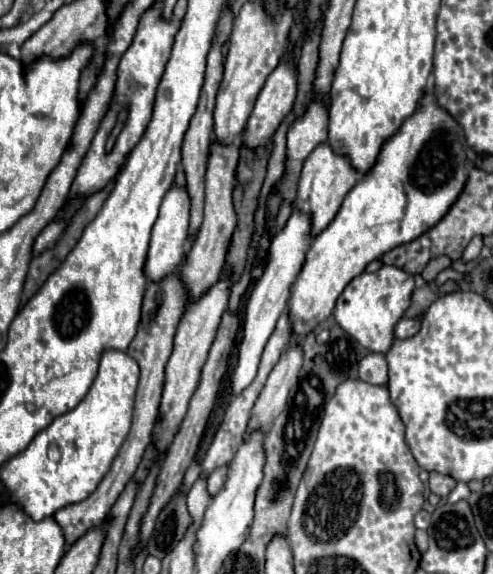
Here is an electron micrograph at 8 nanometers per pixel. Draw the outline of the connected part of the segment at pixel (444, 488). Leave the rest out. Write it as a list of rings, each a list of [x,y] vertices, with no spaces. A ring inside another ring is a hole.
[[[436,471],[430,473],[430,491],[436,493],[436,495],[440,495],[442,499],[448,497],[448,493],[450,493],[454,487],[456,487],[456,481],[454,481],[452,477],[440,475],[440,473],[436,473]]]

